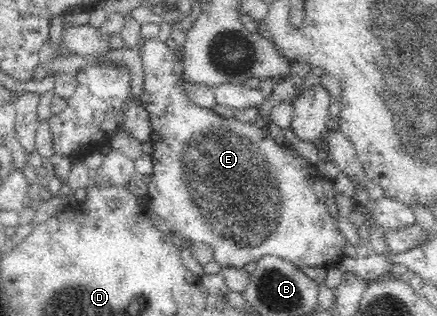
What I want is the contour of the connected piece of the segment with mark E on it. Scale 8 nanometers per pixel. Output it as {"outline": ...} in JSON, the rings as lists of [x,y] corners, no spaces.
{"outline":[[[159,38],[143,39],[141,43],[142,45],[137,48],[139,55],[141,55],[141,61],[143,61],[144,88],[138,98],[143,103],[145,110],[147,110],[147,116],[151,121],[151,141],[153,144],[153,153],[150,155],[153,161],[153,173],[146,195],[146,199],[149,200],[149,210],[161,217],[179,238],[190,240],[193,245],[197,243],[209,245],[214,252],[213,260],[222,267],[244,268],[245,264],[249,264],[249,262],[256,263],[266,256],[282,258],[301,269],[305,268],[305,266],[323,266],[325,269],[335,267],[337,258],[344,256],[343,251],[347,239],[341,233],[338,220],[330,216],[329,209],[327,209],[327,203],[325,203],[327,201],[325,194],[327,183],[316,165],[307,163],[305,159],[299,157],[295,150],[275,141],[268,132],[268,127],[262,123],[250,124],[235,118],[225,118],[211,109],[193,104],[193,102],[189,101],[189,97],[185,95],[185,91],[183,91],[182,80],[173,71],[174,56],[171,54],[170,46]]]}

